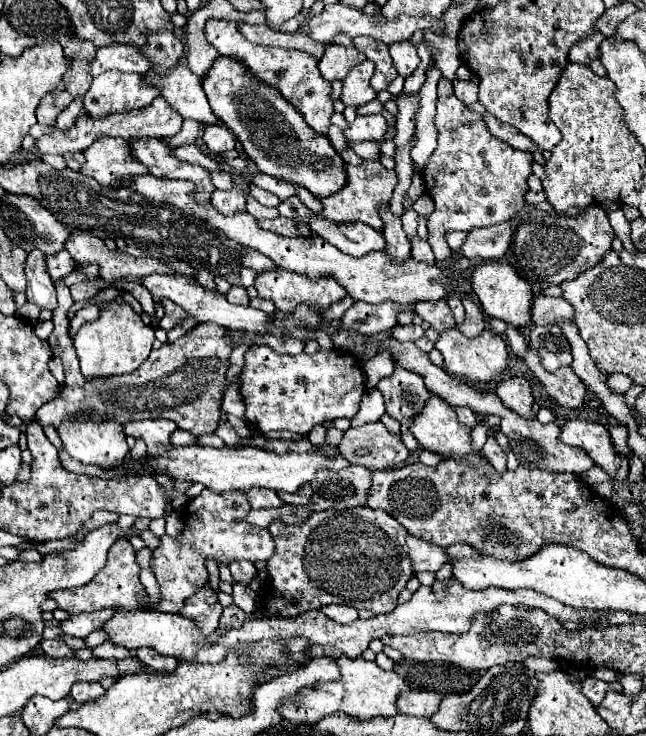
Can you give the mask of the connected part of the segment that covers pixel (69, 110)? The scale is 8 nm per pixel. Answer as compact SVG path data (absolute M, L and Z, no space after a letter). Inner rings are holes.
M77 98L74 101L72 101L69 106L64 109L58 115L56 120L56 126L58 128L61 128L64 130L65 128L69 128L69 126L73 125L73 122L75 122L75 118L77 114L80 113L81 109L83 110L83 98Z

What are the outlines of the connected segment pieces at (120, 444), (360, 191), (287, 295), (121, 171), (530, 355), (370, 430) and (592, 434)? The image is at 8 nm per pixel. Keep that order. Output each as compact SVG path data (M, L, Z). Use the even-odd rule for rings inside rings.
M65 420L59 424L57 434L71 458L83 464L115 466L129 448L119 422L93 422L93 420Z
M365 160L361 166L347 164L347 184L333 196L323 198L323 218L333 222L363 222L375 228L383 228L383 220L379 216L379 208L391 200L391 194L397 186L395 170L385 170L381 162Z
M283 268L259 274L255 288L259 298L271 300L279 312L293 312L299 304L311 304L311 308L331 308L335 300L343 300L347 296L333 278L315 282Z
M101 138L93 142L85 150L85 166L81 168L81 174L93 176L103 186L119 188L117 184L125 176L135 174L147 174L147 168L135 160L129 140L125 138Z
M527 346L525 364L531 368L531 372L537 376L537 380L545 386L547 394L557 400L557 404L565 408L579 408L587 396L585 384L573 374L573 370L561 368L559 372L547 372L543 368L541 358L536 351Z
M381 422L349 428L339 444L339 452L351 460L351 464L365 466L369 470L401 468L409 456L401 436L393 436ZM367 448L367 456L359 456L357 450Z
M569 420L561 430L561 440L569 446L583 448L595 466L603 468L611 480L625 480L629 470L629 460L621 458L611 442L605 426L585 420Z

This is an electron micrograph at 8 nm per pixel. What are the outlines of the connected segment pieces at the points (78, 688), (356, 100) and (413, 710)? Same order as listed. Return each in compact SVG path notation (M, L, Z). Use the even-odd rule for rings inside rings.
M73 684L71 686L71 696L75 702L91 702L103 696L103 686L101 684Z
M365 60L363 64L355 66L343 80L343 94L341 100L345 106L365 106L371 102L377 92L371 88L371 76L375 74L375 64L371 60Z
M409 690L409 692L403 692L403 696L399 696L397 708L401 714L407 714L407 716L431 718L439 710L439 700L441 698L435 692Z

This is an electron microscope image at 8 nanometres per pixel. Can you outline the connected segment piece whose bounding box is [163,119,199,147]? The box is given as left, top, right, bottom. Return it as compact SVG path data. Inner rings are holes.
M185 119L182 128L174 136L163 137L169 146L177 147L185 144L195 144L199 134L199 124L193 119Z

